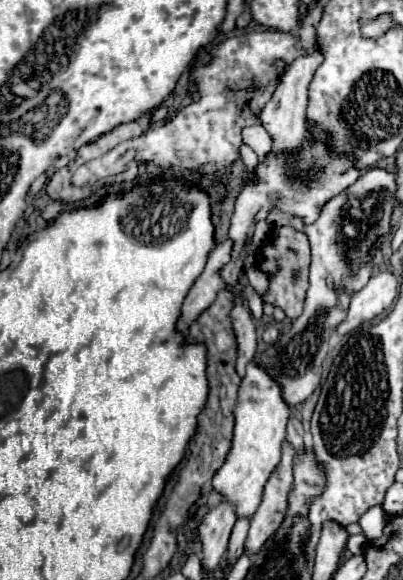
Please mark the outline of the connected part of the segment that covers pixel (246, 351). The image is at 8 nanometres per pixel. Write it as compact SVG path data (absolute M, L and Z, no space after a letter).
M240 297L234 301L234 307L230 311L230 319L232 319L232 327L236 333L236 341L238 341L236 371L240 377L244 377L244 369L256 353L256 329L252 323L252 313L248 307L244 307Z

